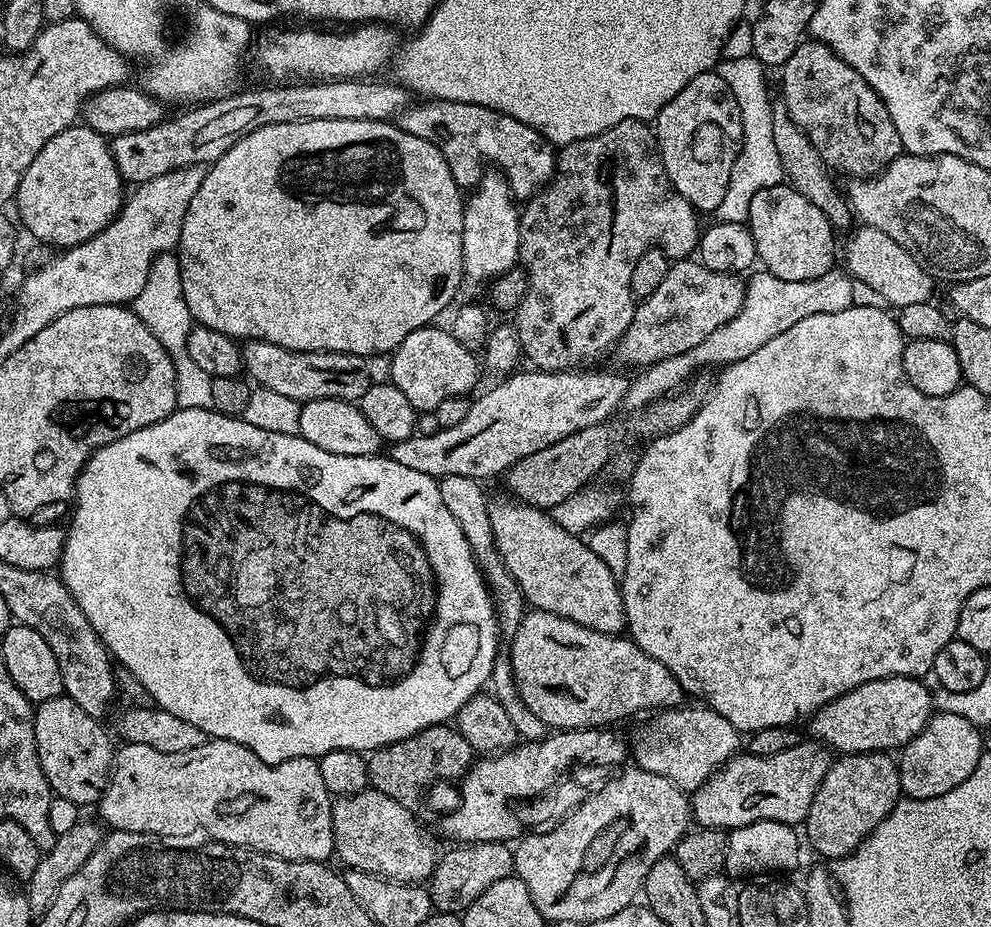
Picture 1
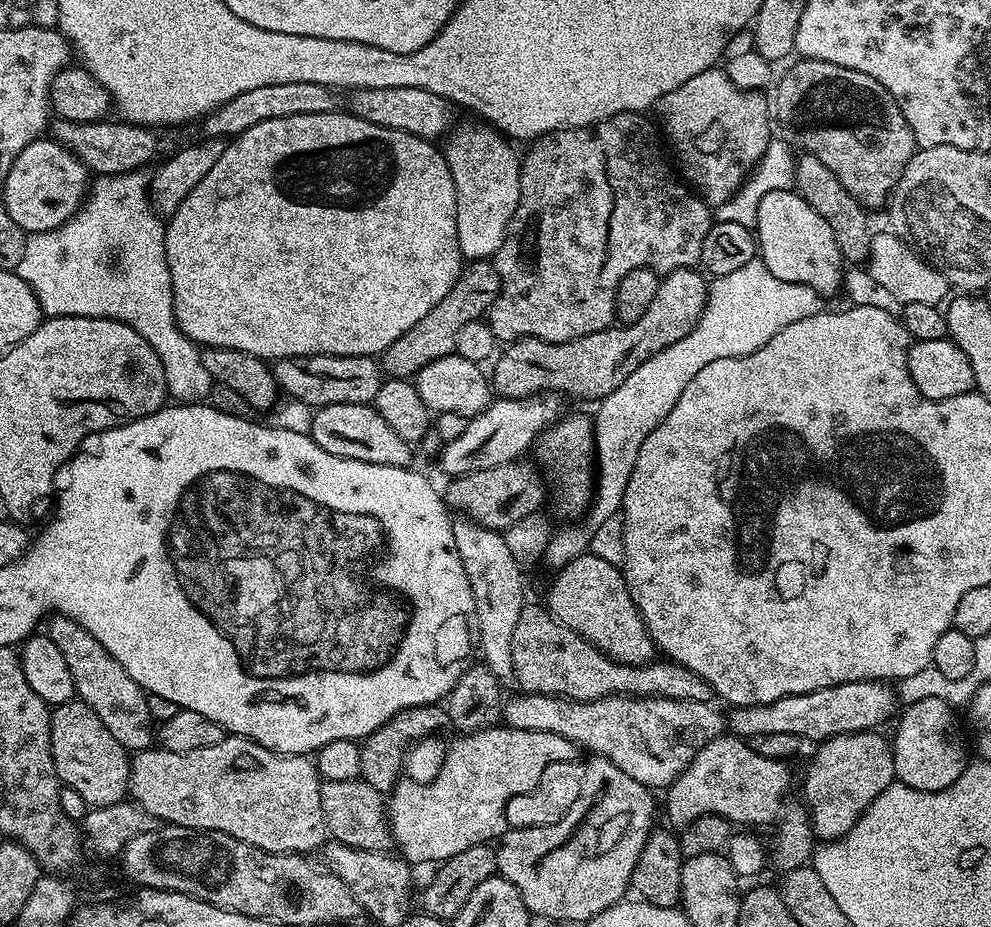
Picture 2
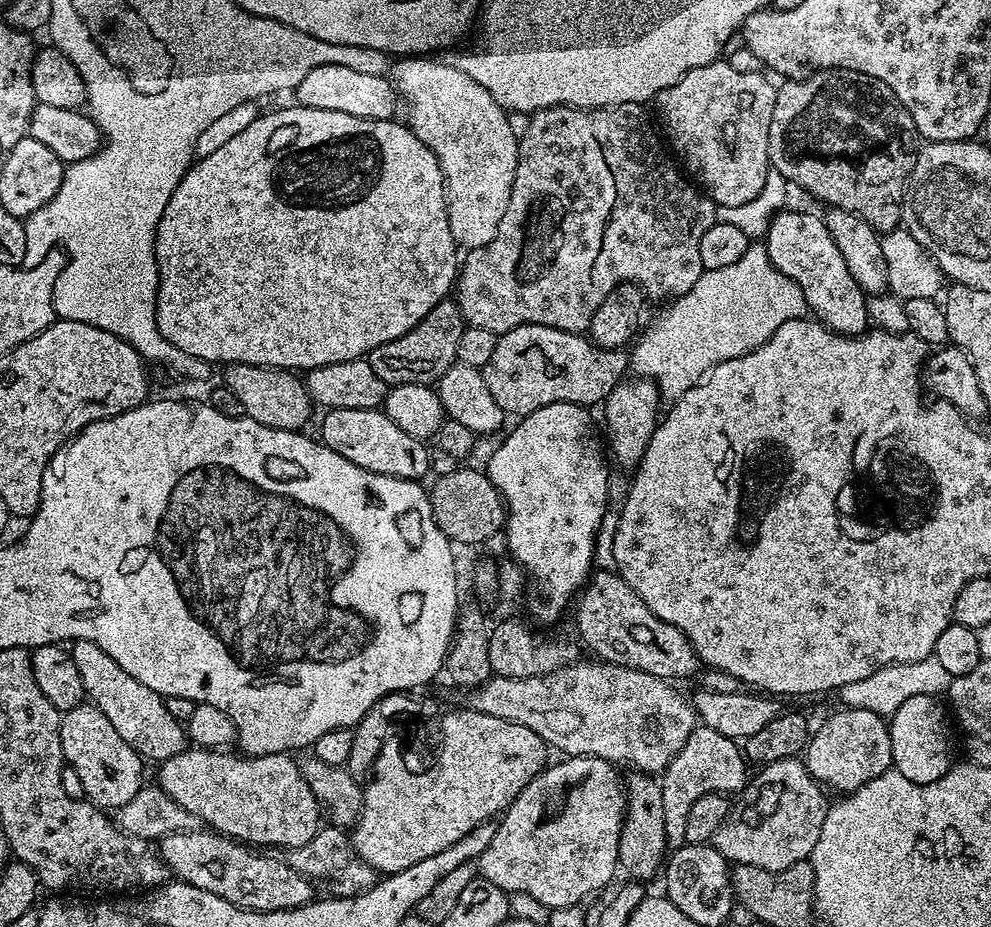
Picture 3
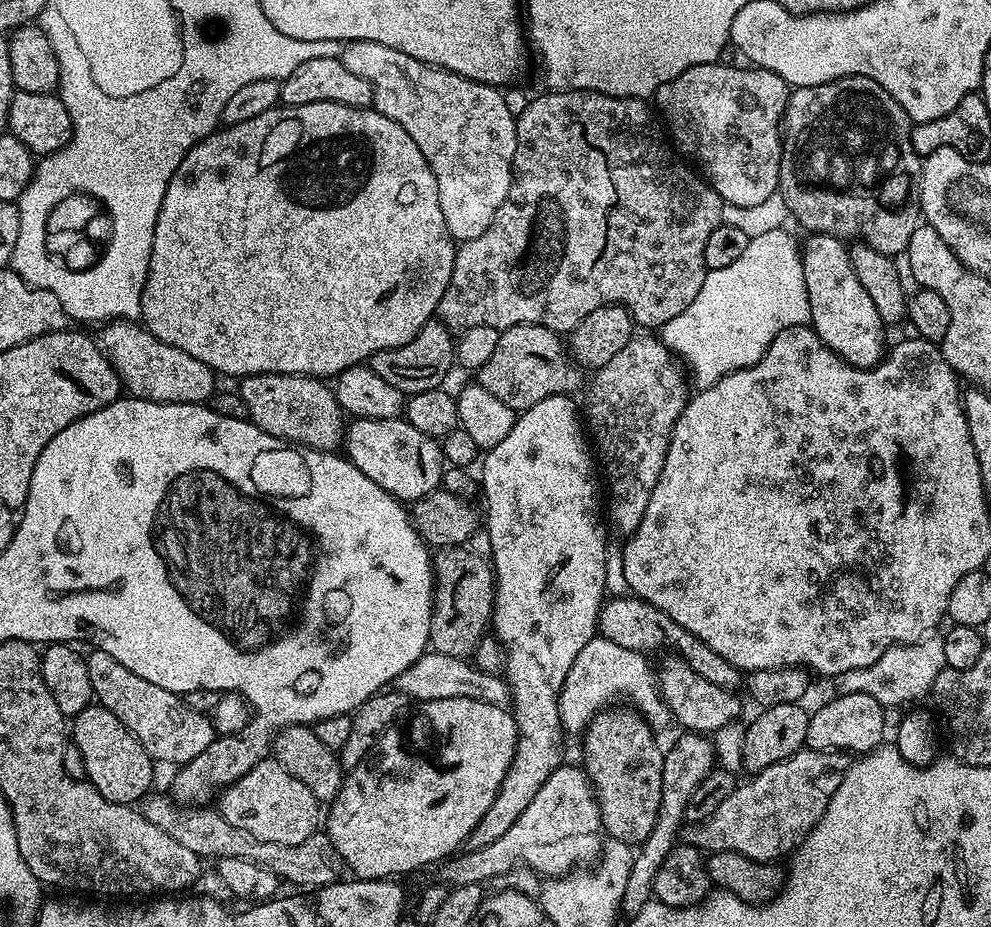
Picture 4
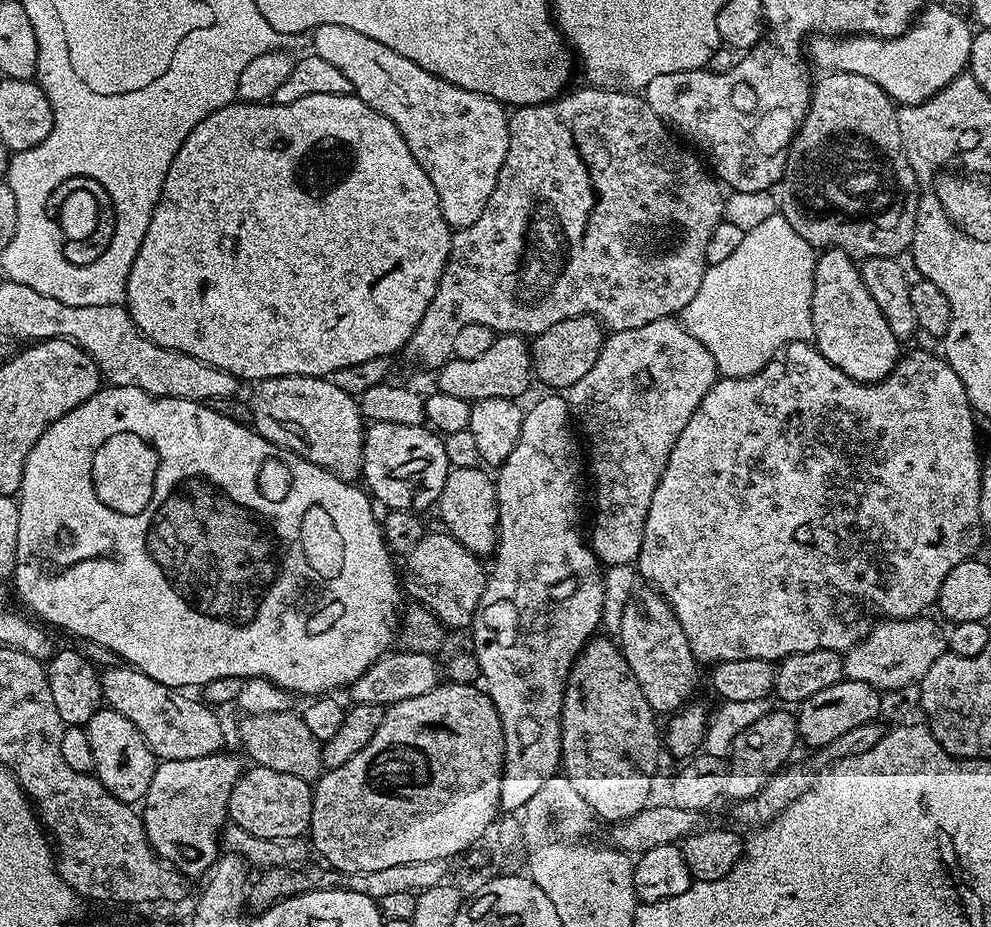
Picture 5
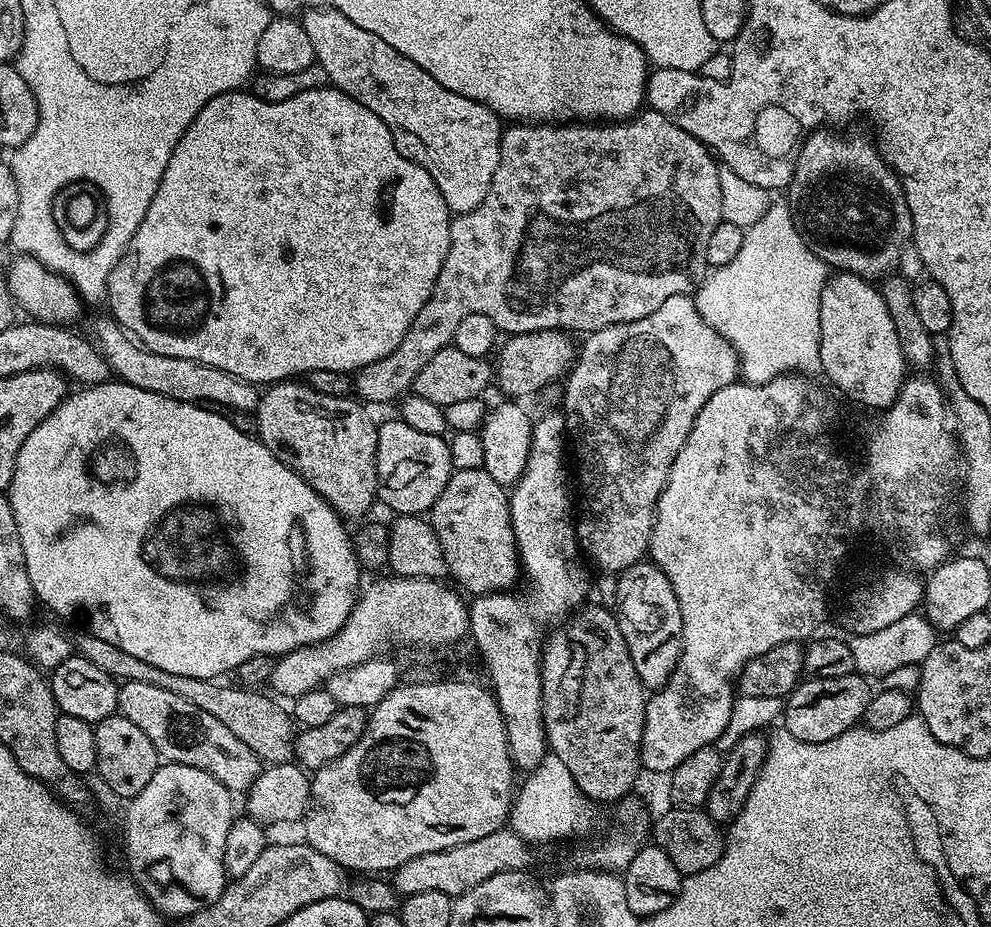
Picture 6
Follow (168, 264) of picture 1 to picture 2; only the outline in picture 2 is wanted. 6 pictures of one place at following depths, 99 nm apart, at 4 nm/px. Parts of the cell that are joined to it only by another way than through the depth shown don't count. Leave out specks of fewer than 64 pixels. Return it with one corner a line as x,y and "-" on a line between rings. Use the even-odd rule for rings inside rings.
137,170
123,172
120,176
93,179
84,203
72,219
49,232
33,232
25,239
24,257
18,271
34,290
45,317
110,318
134,326
134,330
138,330
138,334
142,334
142,338
154,346
154,354
158,354
162,362
169,397
182,404
198,404
208,400
214,381
210,370
206,370
202,362
201,349
193,340
186,338
186,334
182,334
174,318
174,290
164,245
165,225
150,199
150,180
144,174
-
115,252
116,268
111,260

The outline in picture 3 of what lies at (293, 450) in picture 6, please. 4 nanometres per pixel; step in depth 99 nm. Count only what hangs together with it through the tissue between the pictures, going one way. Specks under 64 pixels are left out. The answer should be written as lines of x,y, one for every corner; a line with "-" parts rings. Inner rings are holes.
230,364
223,369
222,384
238,396
245,407
245,415
262,426
281,428
287,432
307,429
314,405
308,385
295,371
286,368
263,368
249,364

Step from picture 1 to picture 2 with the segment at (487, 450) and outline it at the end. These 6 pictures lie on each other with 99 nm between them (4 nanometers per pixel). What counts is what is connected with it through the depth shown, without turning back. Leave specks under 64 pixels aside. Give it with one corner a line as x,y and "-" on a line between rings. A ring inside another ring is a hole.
543,393
526,399
495,399
488,408
469,419
461,437
444,444
438,461
449,477
455,478
474,470
490,469
517,461
527,449
533,447
540,433
559,420
563,413
559,395
-
562,410
562,411
561,411

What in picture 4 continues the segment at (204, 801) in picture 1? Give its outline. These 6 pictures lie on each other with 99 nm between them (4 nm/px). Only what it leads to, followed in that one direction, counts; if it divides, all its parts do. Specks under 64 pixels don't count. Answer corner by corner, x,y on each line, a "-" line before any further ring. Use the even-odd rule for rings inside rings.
266,758
254,766
238,782
229,784
219,793
218,811
230,826
238,826
238,830
246,830
254,834
262,842
278,842
282,846
298,846
298,842
306,842
310,834
318,830
322,820
321,805
314,794
294,774
286,774
282,766
274,758

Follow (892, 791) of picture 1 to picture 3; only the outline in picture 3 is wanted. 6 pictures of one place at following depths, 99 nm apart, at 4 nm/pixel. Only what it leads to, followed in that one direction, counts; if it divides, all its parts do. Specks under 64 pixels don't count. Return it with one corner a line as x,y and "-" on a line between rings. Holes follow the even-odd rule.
845,706
839,710
841,712
834,713
829,720
822,721
817,732
815,729
811,733
806,749
806,763
815,783
825,789
833,788
836,794
847,794
889,771
892,768
892,751
888,733
889,721
883,715
875,713
874,710

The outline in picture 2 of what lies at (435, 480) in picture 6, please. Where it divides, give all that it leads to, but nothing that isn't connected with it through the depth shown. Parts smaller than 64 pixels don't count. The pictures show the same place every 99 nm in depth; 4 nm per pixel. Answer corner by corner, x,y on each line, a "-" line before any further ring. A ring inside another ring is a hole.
331,404
315,409
311,415
310,435
315,444
326,450
326,454
395,468
406,468
413,463
413,445
398,438
396,431
387,425
372,404

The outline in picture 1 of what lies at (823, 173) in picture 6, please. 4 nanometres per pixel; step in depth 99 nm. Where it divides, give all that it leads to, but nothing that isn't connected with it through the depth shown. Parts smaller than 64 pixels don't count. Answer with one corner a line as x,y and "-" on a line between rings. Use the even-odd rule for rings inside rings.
805,39
804,43
798,46
798,50
794,50
794,54
790,54
790,58
782,65
783,72
784,96
782,96
782,102
786,106
786,110
790,114
792,121
802,129
806,134
806,138
810,138
814,150
818,150
818,154
822,154
824,163
828,165
833,173
839,174
839,172
845,172
848,178
871,178
883,170
894,157
901,155
902,149
900,147
900,139
898,138
898,130
894,126
894,122
890,118
890,114
886,110
882,98
869,86
866,78
862,78
862,74
858,74
858,70
851,68
837,52
827,48
821,40

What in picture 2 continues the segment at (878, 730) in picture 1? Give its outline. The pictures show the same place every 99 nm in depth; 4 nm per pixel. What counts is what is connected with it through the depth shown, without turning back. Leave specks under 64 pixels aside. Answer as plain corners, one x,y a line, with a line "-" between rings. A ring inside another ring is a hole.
859,680
806,694
778,698
778,702
773,704
732,708
730,714
727,713
726,724
741,738
751,738
758,734
794,734
804,742
808,740
819,742
838,734
871,732
879,729
881,727
879,724
893,719
897,711
896,706
898,708
897,693
887,683
878,680

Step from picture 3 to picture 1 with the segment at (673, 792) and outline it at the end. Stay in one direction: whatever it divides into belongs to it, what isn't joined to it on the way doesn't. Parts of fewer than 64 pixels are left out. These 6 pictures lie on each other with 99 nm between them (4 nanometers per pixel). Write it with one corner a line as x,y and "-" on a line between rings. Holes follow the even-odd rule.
811,738
801,739
798,746
790,746
782,754
737,754
691,793
691,819
699,827
721,830
763,820
803,825
810,814
810,802
814,802
814,794
818,794
818,786
822,786
822,778
826,778
833,759
833,753
825,745

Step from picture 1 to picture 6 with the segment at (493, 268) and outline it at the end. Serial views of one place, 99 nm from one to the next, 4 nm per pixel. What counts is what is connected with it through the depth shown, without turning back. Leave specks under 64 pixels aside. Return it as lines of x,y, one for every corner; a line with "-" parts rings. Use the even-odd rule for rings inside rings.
305,8
299,22
306,30
306,34
310,34
310,42
314,42
316,63
322,70
326,70
328,84
340,89
350,98
362,102
366,110
378,114
378,118
386,122
400,153
418,166
422,166
430,174
430,178
434,178
449,213
459,214
477,208
490,190
494,170
498,170
502,135
501,117
476,100
467,100
454,94
454,90
446,90
446,86
434,82
434,78
430,78
430,74
426,74
422,66
398,54
398,50
394,50
394,46
386,46
386,42
382,42
378,34
362,30
362,26
350,22
350,18
346,18
346,14
338,10

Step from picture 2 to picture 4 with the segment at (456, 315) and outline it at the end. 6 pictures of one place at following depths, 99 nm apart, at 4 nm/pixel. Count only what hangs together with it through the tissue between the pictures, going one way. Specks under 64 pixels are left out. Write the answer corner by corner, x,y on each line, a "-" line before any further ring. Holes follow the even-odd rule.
433,318
410,342
397,348
383,348
370,357
370,366
378,378
390,382
394,390
403,392
405,397
426,390
434,390
445,383
448,371
454,368
454,336
439,319

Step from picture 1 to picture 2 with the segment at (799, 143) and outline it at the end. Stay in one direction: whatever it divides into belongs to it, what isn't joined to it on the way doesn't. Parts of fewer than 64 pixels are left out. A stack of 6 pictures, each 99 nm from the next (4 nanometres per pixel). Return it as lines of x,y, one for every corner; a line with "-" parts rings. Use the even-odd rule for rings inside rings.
807,154
801,155
795,161
795,168
795,191
799,192
800,197
807,204
814,206
814,210
818,210
818,214
822,214
822,218
826,218
830,231
834,233
834,242
838,242
838,250
845,262
852,266
863,265
868,259
874,233
873,226
868,225
869,213
864,205
859,204
850,195
846,186
842,186
842,182
838,182
836,175
828,167
822,166
822,162
818,162
818,158

